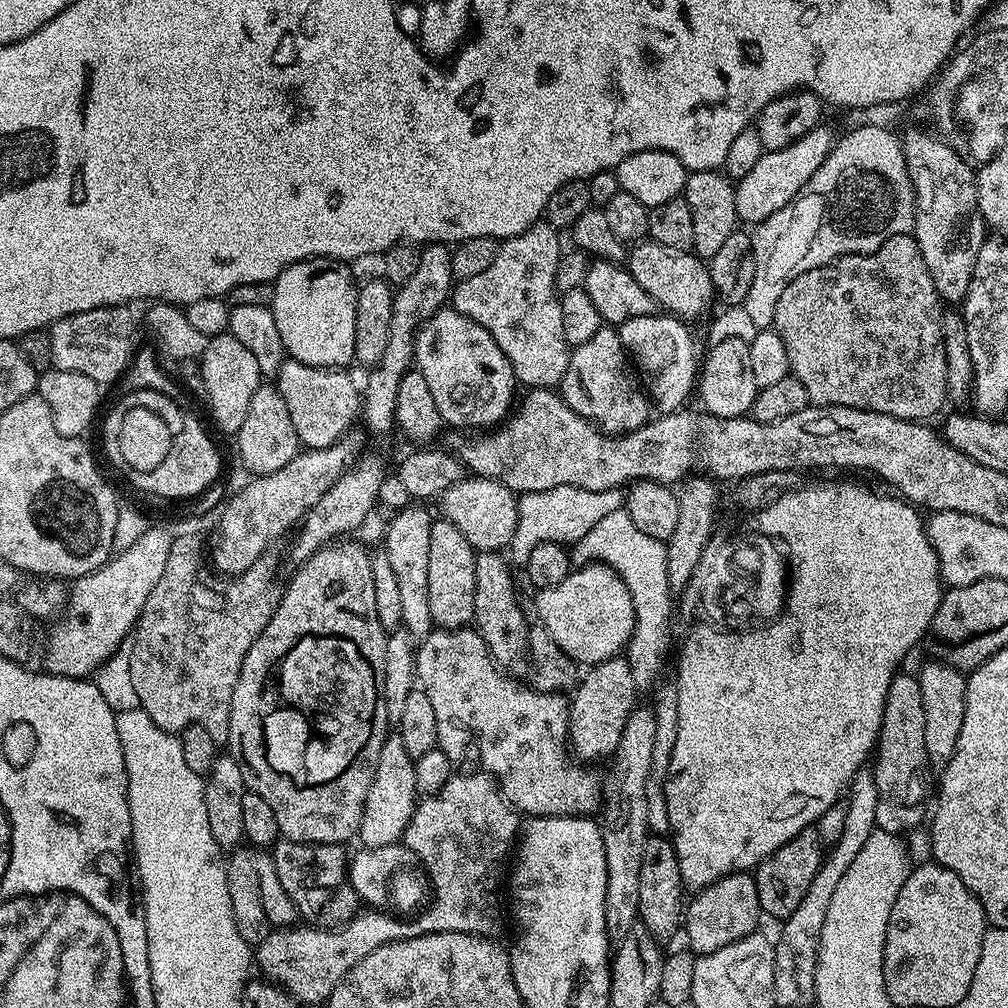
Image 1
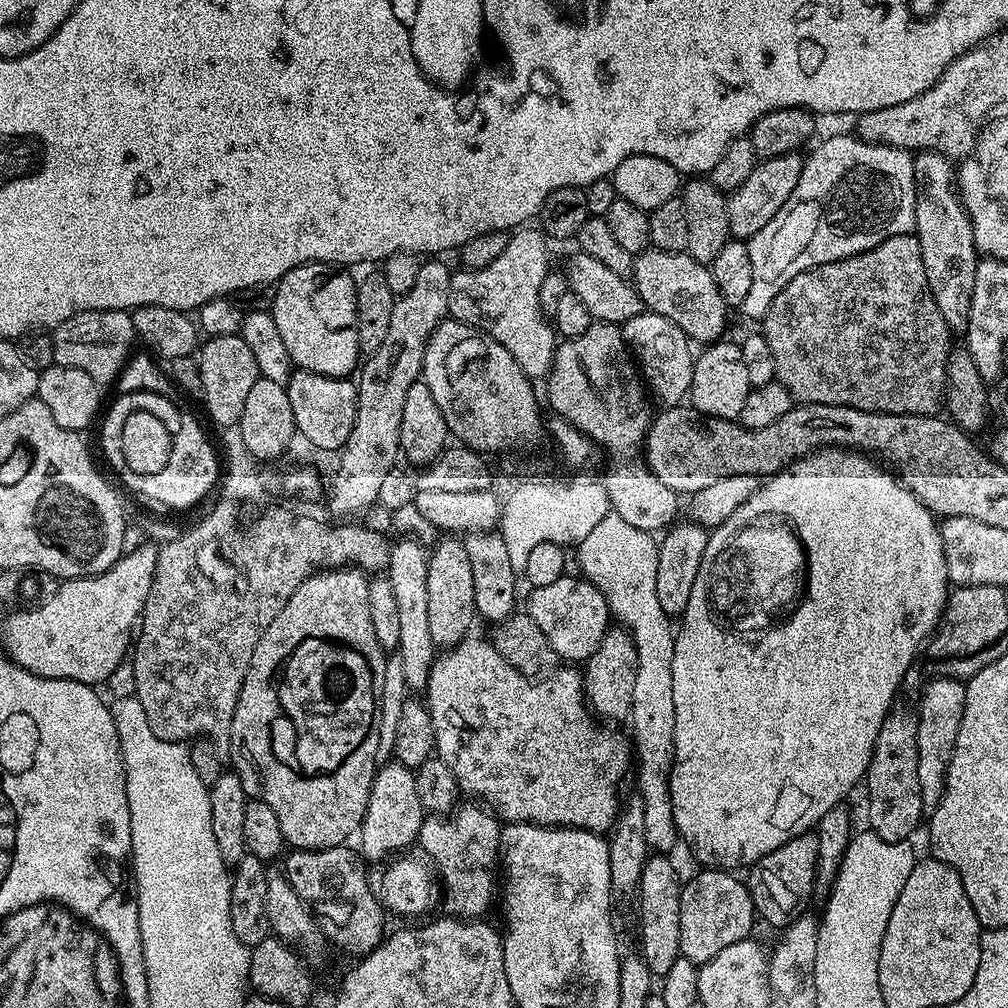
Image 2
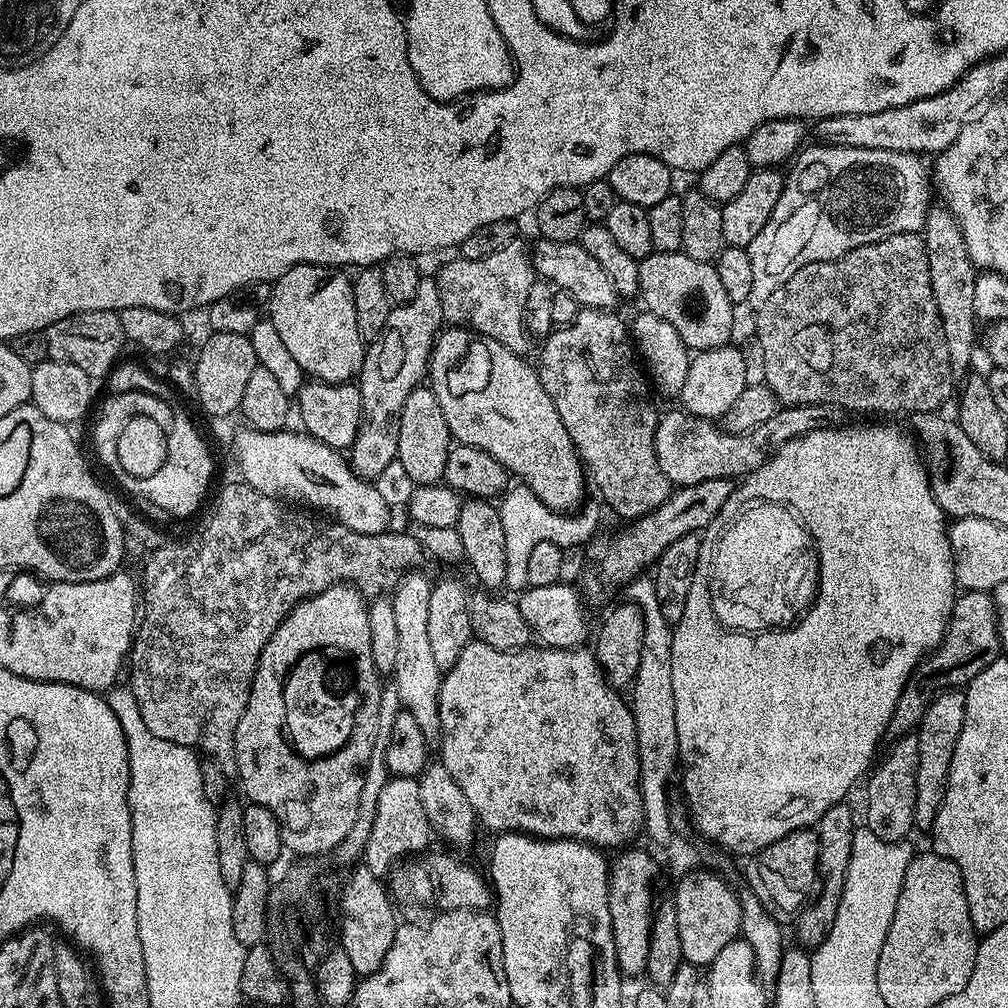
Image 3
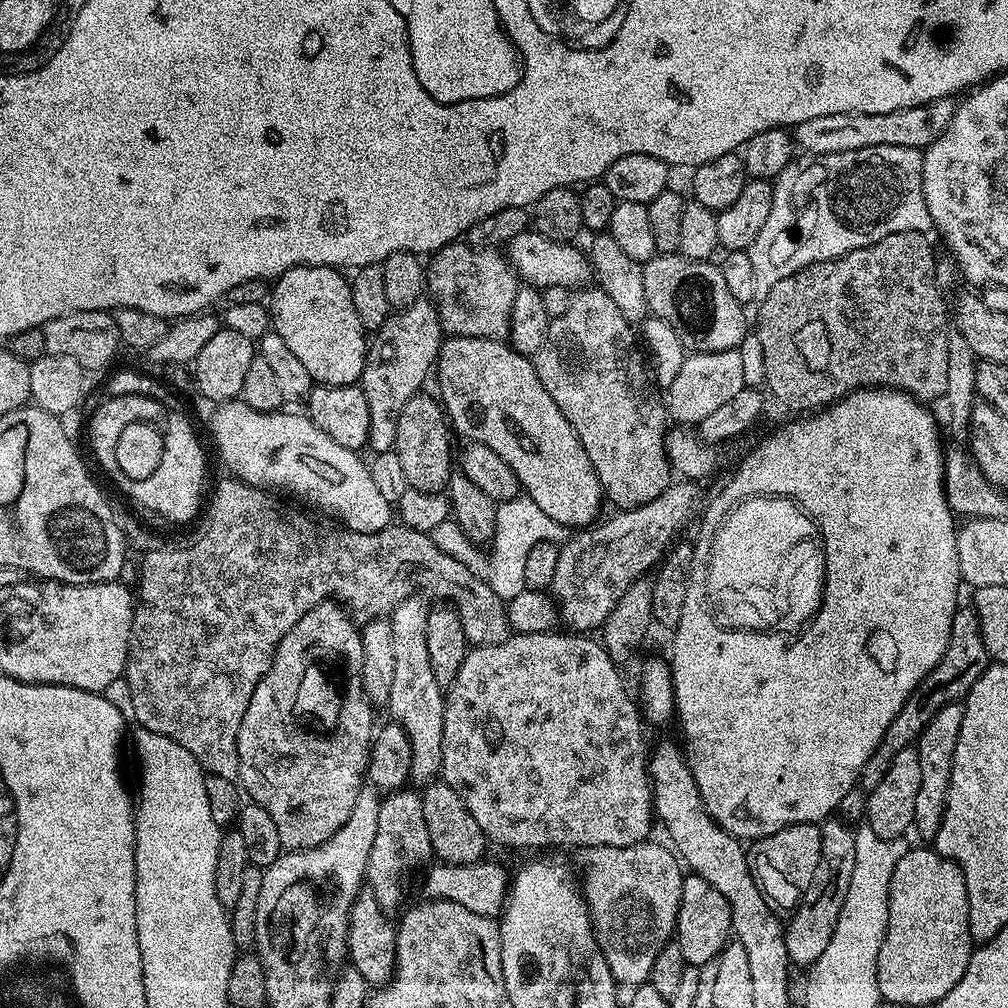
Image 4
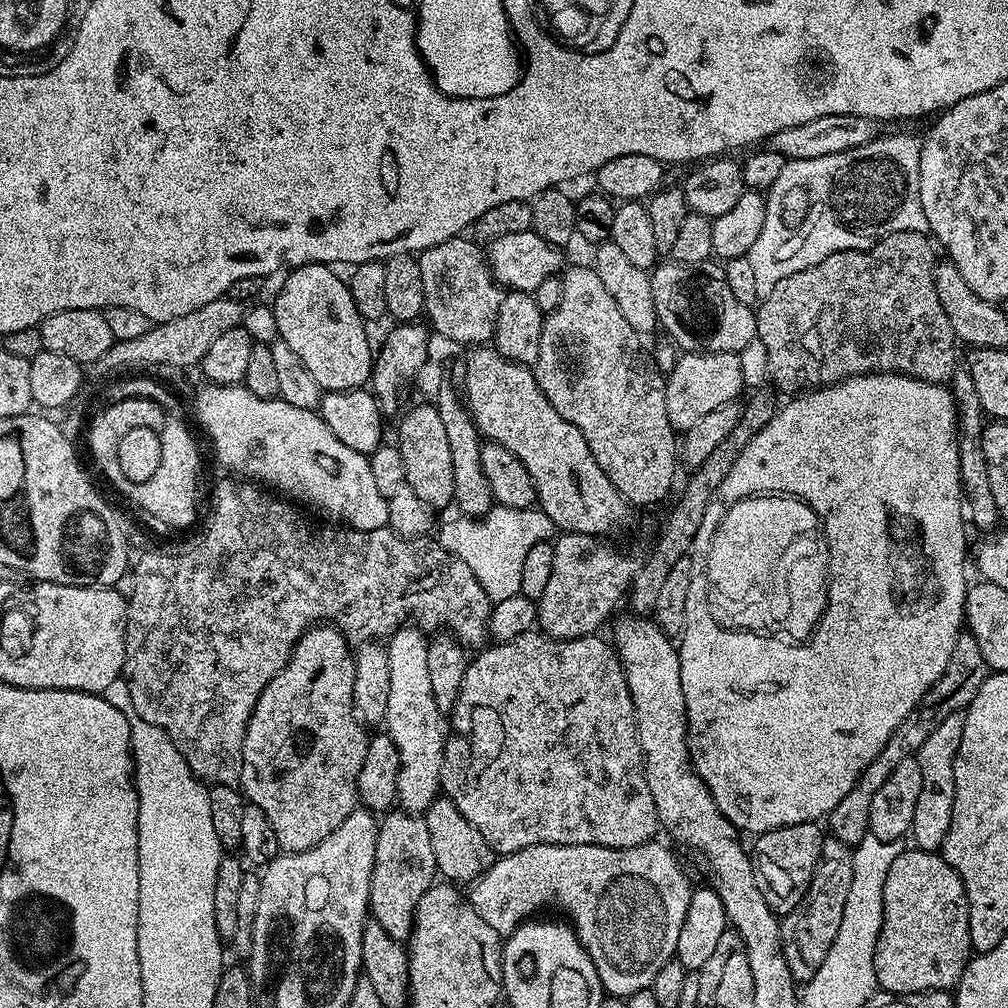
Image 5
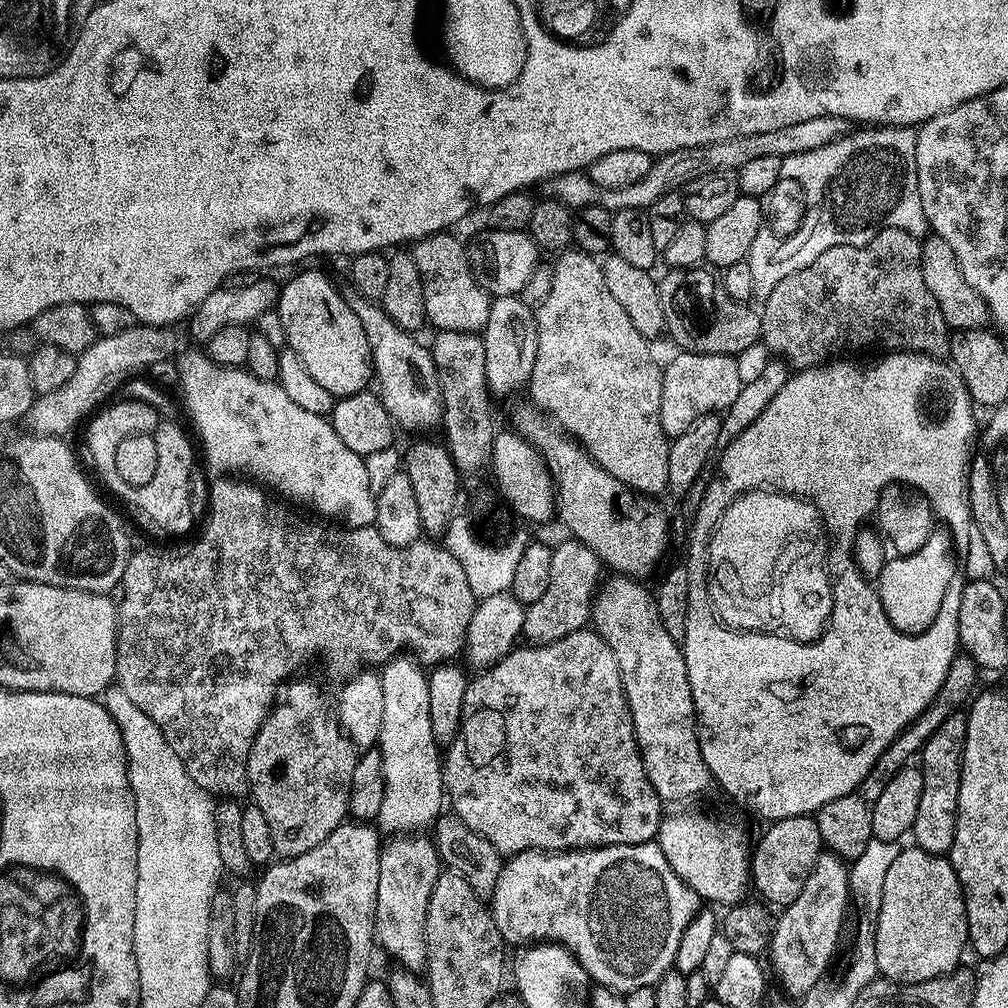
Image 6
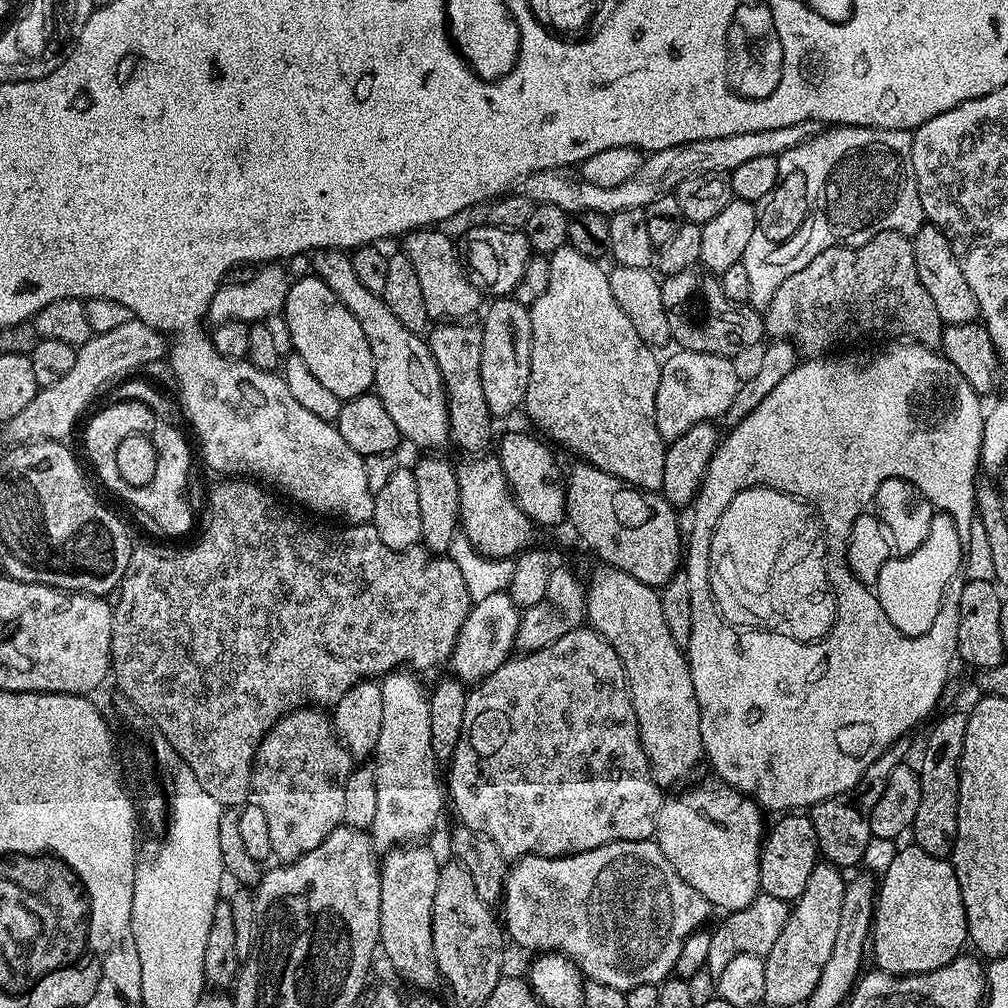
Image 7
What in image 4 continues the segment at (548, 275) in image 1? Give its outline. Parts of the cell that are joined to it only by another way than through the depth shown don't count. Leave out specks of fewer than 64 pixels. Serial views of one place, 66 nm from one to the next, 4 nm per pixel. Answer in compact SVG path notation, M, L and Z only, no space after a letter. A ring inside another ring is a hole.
M453 242L431 253L426 264L426 292L448 336L504 340L517 287L518 277L507 255L495 247L477 250L467 242Z

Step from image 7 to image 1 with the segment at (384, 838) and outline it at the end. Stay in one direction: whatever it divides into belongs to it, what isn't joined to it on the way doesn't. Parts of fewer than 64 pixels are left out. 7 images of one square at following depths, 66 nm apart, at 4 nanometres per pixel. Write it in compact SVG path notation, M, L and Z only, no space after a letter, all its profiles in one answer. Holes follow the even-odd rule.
M409 506L399 509L396 516L388 524L388 533L384 536L383 551L388 553L390 566L394 569L400 589L402 605L402 628L413 638L423 638L429 636L434 630L432 619L430 618L430 597L428 597L428 564L430 563L430 526L434 519L433 513L427 512L424 506Z

